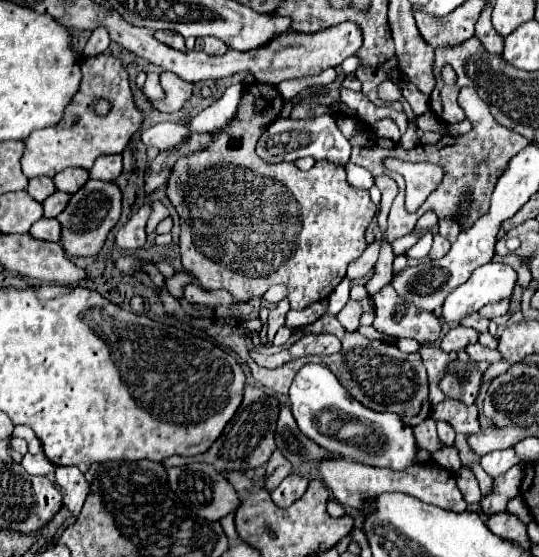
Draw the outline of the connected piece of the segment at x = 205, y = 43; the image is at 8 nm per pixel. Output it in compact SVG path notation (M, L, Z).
M198 37L196 39L196 49L204 51L208 55L222 55L222 53L226 53L228 47L216 37Z

